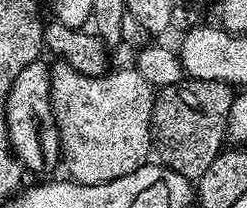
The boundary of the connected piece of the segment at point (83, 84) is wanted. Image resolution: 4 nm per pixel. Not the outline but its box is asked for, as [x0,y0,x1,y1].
[50,63,156,185]

